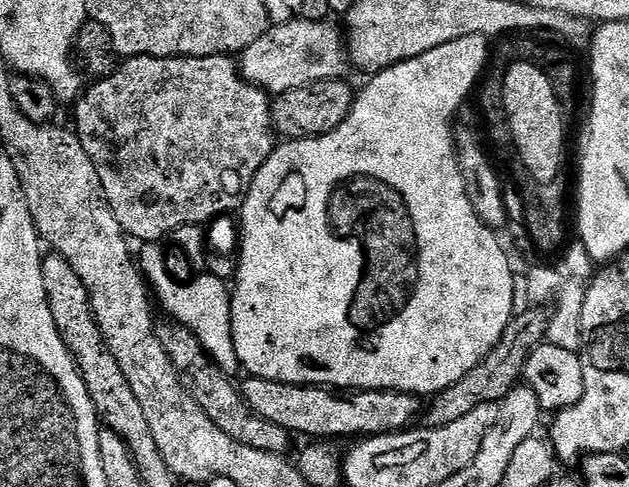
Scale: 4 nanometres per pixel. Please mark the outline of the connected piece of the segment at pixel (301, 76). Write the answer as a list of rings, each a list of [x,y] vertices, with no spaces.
[[[300,17],[285,25],[268,26],[267,32],[241,52],[243,78],[271,97],[289,93],[289,89],[311,87],[317,81],[343,79],[349,68],[347,44],[344,32],[340,28],[338,31],[333,24]]]

